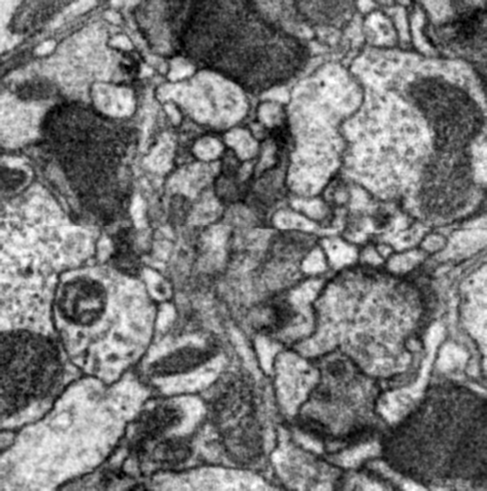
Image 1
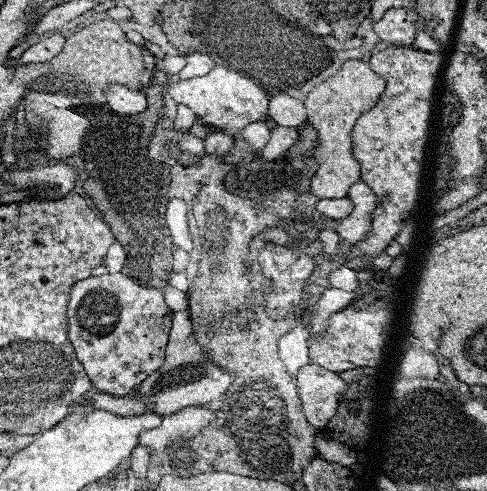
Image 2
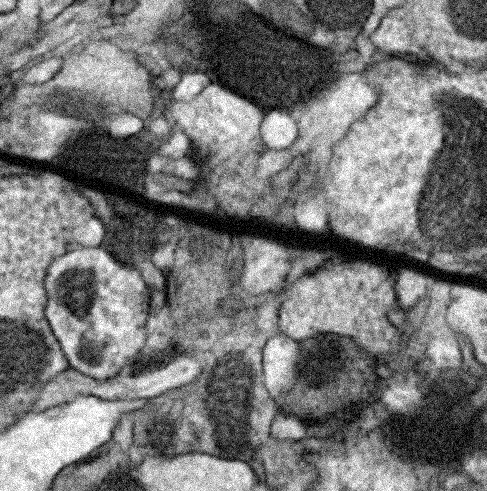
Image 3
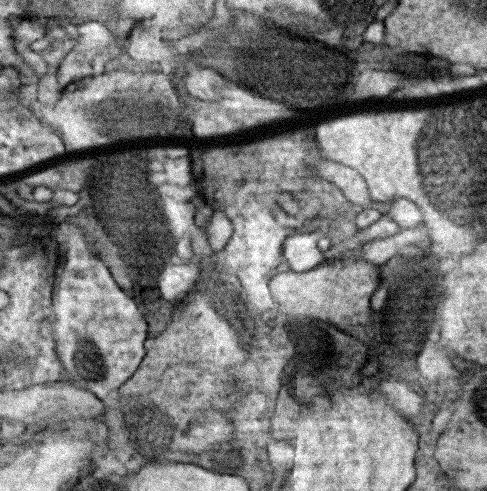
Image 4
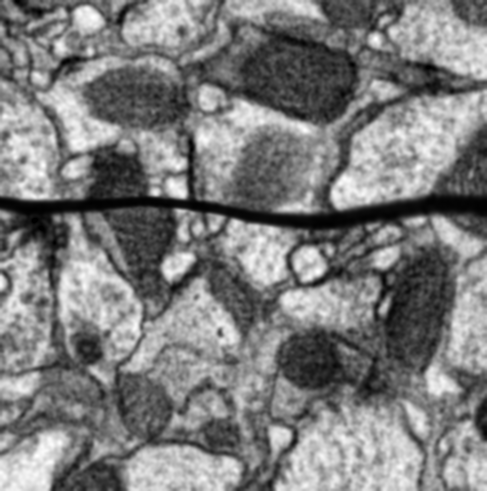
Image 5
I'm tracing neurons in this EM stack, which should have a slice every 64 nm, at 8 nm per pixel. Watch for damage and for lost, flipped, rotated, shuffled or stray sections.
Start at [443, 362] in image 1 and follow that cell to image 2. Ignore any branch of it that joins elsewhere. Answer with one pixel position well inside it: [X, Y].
[421, 364]

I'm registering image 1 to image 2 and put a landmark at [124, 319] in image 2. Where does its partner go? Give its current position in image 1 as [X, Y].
[109, 310]

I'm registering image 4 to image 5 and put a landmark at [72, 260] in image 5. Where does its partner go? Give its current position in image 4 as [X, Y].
[73, 278]

